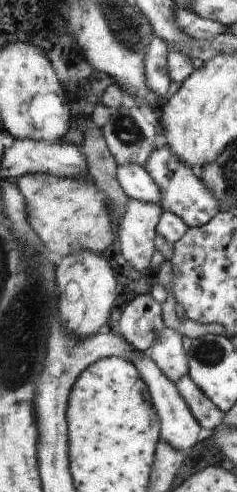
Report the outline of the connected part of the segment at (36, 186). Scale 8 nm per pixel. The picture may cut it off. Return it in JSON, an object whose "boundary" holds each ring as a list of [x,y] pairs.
{"boundary":[[[48,173],[27,174],[16,181],[16,188],[26,201],[31,227],[58,259],[77,250],[91,250],[99,254],[115,241],[107,205],[103,199],[99,199],[99,187],[89,175],[85,175],[85,178],[68,178]]]}

